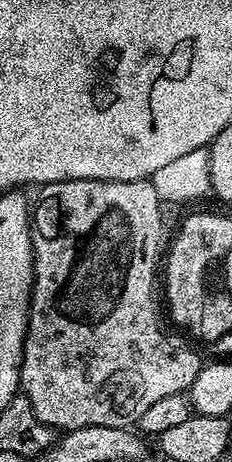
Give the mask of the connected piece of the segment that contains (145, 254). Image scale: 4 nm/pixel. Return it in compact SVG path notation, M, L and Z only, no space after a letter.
M72 179L71 181L59 181L58 183L46 183L40 188L41 200L36 200L35 206L31 211L31 222L29 232L31 233L31 245L33 246L33 289L29 293L29 320L27 321L27 333L25 334L25 344L23 345L23 357L21 358L21 386L20 394L27 397L27 401L31 401L31 409L35 409L35 417L39 417L39 421L43 421L56 429L58 432L64 433L74 431L75 429L83 429L87 425L111 425L112 427L132 428L134 425L140 424L143 413L147 413L147 409L151 405L155 405L155 401L161 400L162 397L171 397L172 395L183 395L189 390L189 386L195 381L195 377L199 377L199 369L203 365L203 359L200 359L195 352L189 347L180 347L175 340L169 339L167 332L161 328L161 315L157 312L157 299L153 296L153 282L159 279L159 259L157 263L157 254L162 254L163 243L161 247L161 210L163 204L161 198L155 193L152 182L149 179L136 179L135 181L111 181L110 179Z

